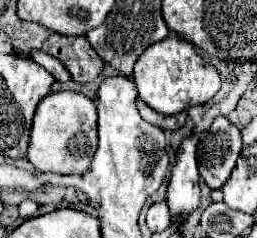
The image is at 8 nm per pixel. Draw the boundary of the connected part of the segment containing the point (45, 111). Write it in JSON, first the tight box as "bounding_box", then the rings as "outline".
{"bounding_box":[29,92,97,174],"outline":[[[51,92],[47,94],[35,112],[31,140],[29,140],[29,162],[39,172],[57,174],[83,174],[97,150],[97,108],[91,98],[81,92]]]}

